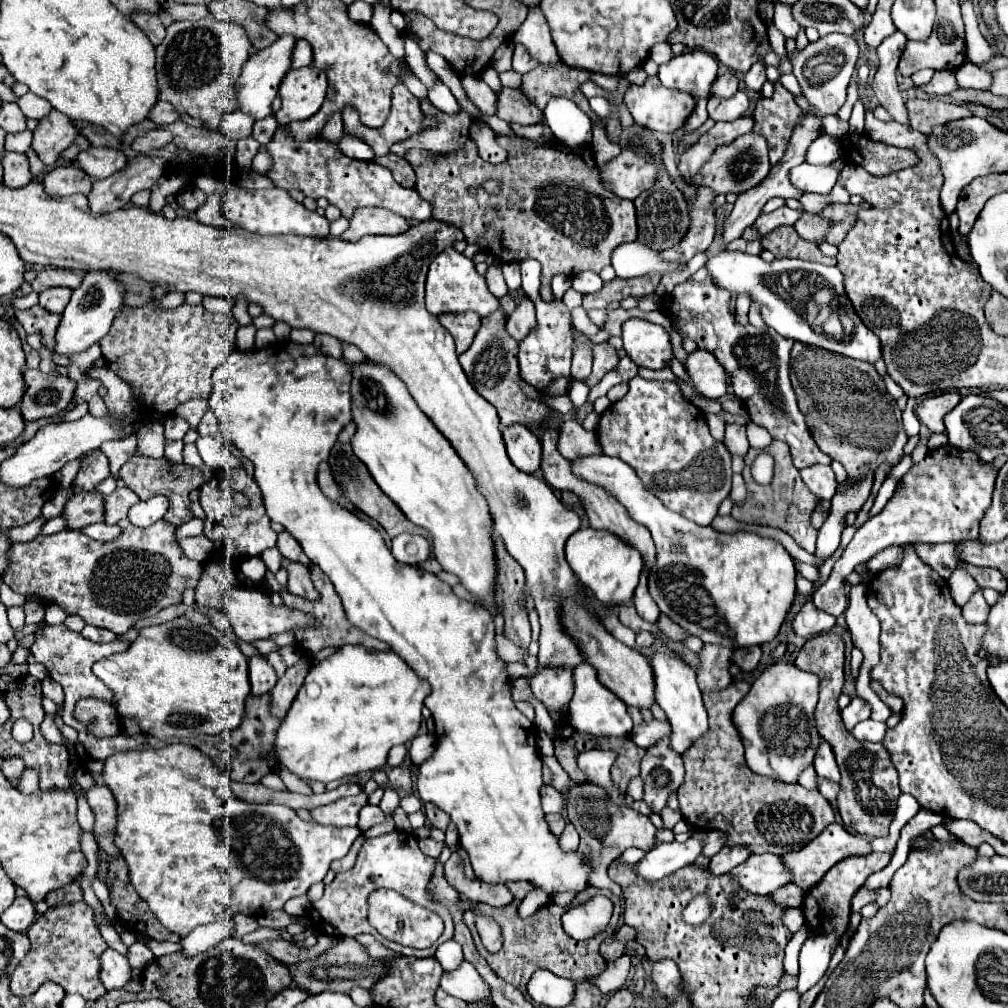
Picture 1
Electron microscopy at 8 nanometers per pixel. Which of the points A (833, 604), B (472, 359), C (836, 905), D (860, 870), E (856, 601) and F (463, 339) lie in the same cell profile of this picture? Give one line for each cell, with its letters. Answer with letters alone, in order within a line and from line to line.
A
B
C D
E
F

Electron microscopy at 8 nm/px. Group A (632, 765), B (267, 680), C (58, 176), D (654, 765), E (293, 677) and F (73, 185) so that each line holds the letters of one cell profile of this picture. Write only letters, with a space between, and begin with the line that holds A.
A
B
C F
D
E

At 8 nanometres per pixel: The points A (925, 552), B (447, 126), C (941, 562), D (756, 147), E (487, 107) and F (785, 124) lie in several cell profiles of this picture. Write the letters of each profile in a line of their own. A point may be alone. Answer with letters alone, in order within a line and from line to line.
A C
B
D
E
F

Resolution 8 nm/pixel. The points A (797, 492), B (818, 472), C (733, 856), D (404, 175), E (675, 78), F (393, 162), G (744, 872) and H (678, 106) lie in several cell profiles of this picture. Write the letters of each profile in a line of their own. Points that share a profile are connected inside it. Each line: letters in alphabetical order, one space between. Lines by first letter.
A
B
C
D F
E
G
H

